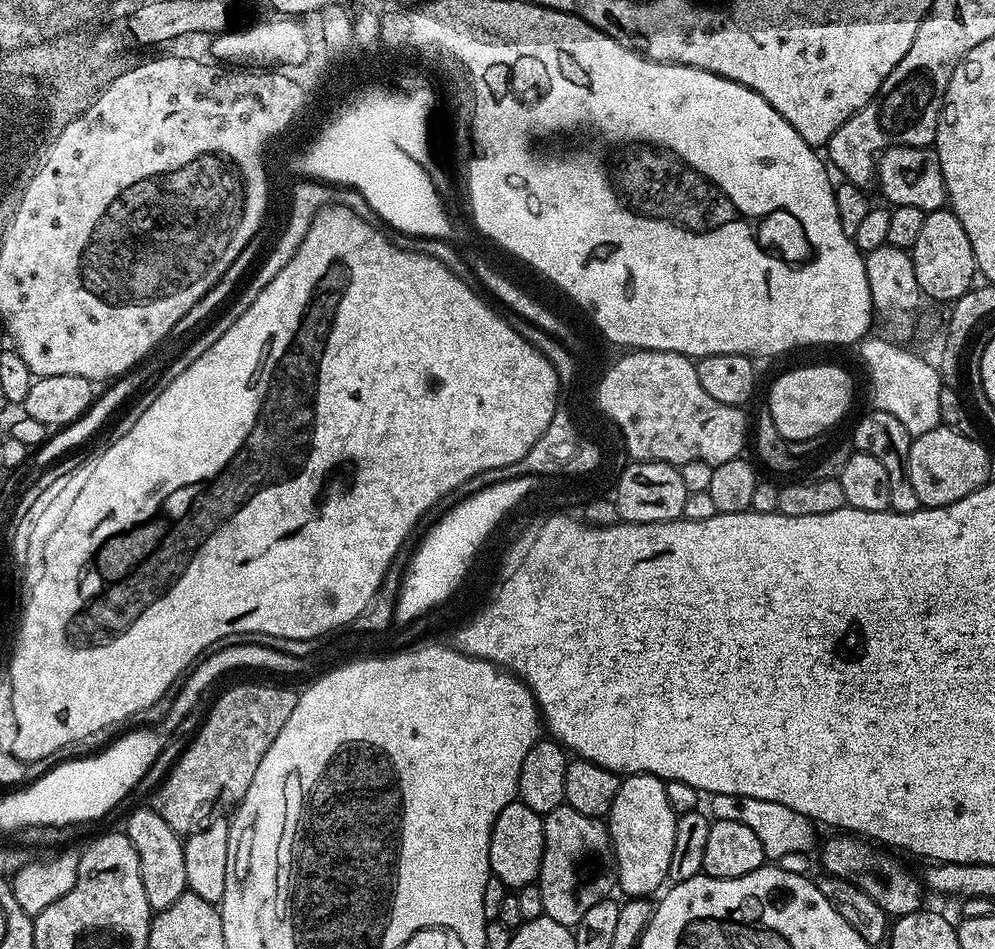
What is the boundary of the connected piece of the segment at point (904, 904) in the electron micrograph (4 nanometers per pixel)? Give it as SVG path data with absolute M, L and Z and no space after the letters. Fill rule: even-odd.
M832 834L825 842L824 849L823 844L819 849L820 864L827 875L842 878L858 886L858 890L862 890L870 898L874 898L874 902L882 906L889 918L921 911L925 907L924 892L926 893L921 877L917 873L915 876L902 861L895 860L890 853L883 852L888 850L875 846L880 847L856 834Z

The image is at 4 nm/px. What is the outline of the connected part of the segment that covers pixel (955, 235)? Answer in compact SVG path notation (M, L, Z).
M951 210L929 212L922 222L922 231L918 233L918 242L911 248L914 270L918 286L925 297L932 300L954 302L959 296L965 296L977 279L978 269L970 238L962 230L962 222Z

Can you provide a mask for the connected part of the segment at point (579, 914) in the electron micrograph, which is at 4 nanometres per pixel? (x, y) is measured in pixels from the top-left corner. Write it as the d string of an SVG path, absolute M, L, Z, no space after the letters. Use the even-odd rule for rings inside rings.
M559 804L554 810L543 813L544 818L544 849L542 850L542 866L540 867L540 879L538 885L541 890L542 906L544 907L543 915L549 916L554 922L562 922L562 926L575 929L578 922L582 922L582 918L589 912L589 910L598 906L600 900L609 899L613 895L614 889L617 887L616 883L616 855L612 849L612 839L608 833L607 823L601 817L587 816L586 814L578 814L578 810L574 810L568 804Z

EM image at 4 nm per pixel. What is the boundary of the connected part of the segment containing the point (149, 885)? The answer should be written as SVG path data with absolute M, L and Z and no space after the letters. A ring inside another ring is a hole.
M149 806L136 808L129 814L126 835L138 854L138 866L142 874L142 887L146 890L146 902L150 902L153 910L178 902L180 895L188 891L184 840L177 836L174 830L170 830L170 826L166 826L166 821Z

